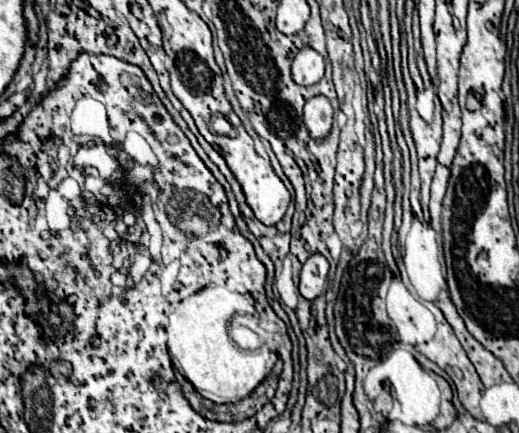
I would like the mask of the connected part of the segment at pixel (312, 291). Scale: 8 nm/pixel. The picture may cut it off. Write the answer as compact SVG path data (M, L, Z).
M315 253L311 255L303 269L301 269L301 277L299 277L299 293L313 301L315 297L319 297L321 293L325 293L325 283L327 283L327 273L329 273L329 263L323 255Z

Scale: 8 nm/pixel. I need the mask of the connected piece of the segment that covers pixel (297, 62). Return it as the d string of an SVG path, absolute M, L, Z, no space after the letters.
M303 47L295 59L293 59L293 65L291 65L291 71L293 71L293 81L297 85L315 85L323 79L323 73L325 73L325 61L323 57L311 49L311 47Z

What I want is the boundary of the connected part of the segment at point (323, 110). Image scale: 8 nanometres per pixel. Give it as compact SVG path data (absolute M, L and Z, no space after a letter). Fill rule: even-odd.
M323 95L309 99L305 103L303 123L309 129L313 139L321 141L323 137L327 137L327 133L331 131L331 123L333 123L333 107L331 107L329 99Z

